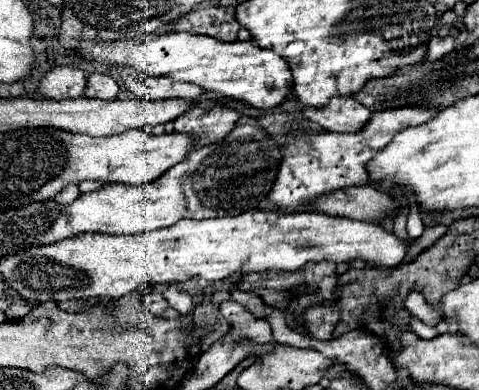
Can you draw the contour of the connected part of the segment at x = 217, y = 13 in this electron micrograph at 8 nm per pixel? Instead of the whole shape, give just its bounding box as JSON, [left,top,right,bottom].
[173,5,239,41]

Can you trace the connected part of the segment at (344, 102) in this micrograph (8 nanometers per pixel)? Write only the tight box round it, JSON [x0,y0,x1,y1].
[297,95,371,133]

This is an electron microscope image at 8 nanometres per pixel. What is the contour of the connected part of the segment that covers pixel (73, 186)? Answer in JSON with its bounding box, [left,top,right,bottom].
[55,183,81,203]

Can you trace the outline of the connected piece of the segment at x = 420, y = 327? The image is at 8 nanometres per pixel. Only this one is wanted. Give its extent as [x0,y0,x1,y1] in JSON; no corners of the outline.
[409,317,437,339]

